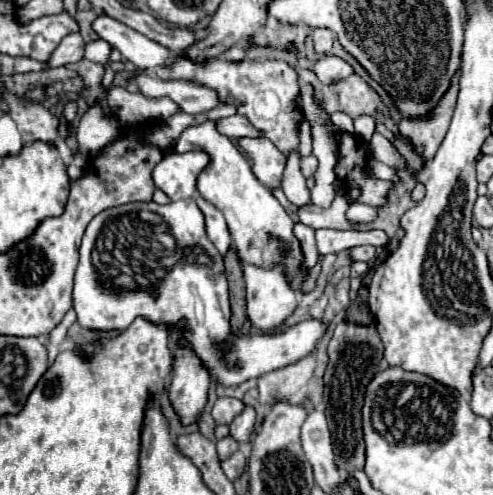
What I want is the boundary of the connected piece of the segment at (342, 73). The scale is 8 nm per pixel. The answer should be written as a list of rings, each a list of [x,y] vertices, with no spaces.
[[[322,56],[314,64],[314,74],[322,80],[322,84],[336,84],[352,74],[352,68],[336,56]]]

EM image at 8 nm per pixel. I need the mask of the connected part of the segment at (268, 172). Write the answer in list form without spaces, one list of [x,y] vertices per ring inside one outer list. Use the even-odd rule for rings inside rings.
[[[240,138],[238,144],[250,156],[256,178],[268,190],[280,188],[284,166],[288,160],[286,154],[282,154],[268,138]]]

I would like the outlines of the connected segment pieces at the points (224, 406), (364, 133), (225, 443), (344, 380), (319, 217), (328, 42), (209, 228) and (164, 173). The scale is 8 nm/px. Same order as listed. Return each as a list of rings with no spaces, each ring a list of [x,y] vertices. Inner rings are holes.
[[[222,396],[216,400],[214,408],[212,408],[212,416],[216,420],[216,424],[230,424],[234,414],[238,414],[238,410],[242,410],[244,402],[238,398],[230,398],[230,396]]]
[[[362,115],[354,120],[354,128],[356,128],[356,136],[362,140],[370,140],[372,132],[375,131],[375,120],[367,115]]]
[[[224,436],[222,440],[216,442],[216,448],[218,448],[218,456],[226,458],[226,454],[232,454],[234,450],[240,448],[240,442],[236,442],[232,436]]]
[[[340,322],[328,344],[328,368],[324,374],[324,404],[328,428],[332,434],[334,464],[338,470],[352,474],[364,466],[364,438],[362,438],[362,394],[366,392],[366,382],[378,372],[382,360],[382,340],[374,326],[360,326],[354,322]]]
[[[338,196],[330,208],[320,206],[302,206],[300,222],[312,228],[336,228],[336,230],[352,230],[352,224],[344,216],[346,198]]]
[[[316,28],[312,32],[314,36],[314,52],[320,54],[320,52],[330,52],[332,48],[332,40],[334,40],[334,34],[330,34],[330,30],[322,30],[322,28]]]
[[[198,196],[194,200],[206,218],[206,234],[208,234],[210,242],[218,248],[220,254],[226,254],[230,244],[232,244],[232,238],[230,238],[230,232],[228,232],[228,226],[226,226],[222,212],[214,204],[206,202],[202,196]]]
[[[166,152],[164,158],[156,164],[152,180],[170,200],[192,198],[196,190],[198,174],[208,166],[210,158],[202,152]]]

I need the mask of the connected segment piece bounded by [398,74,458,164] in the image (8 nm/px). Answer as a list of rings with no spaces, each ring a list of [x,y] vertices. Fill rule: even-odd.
[[[458,74],[454,76],[450,90],[442,96],[438,110],[434,110],[434,114],[430,114],[430,118],[418,118],[418,120],[402,118],[398,124],[400,136],[408,140],[408,144],[426,160],[426,164],[432,162],[440,142],[444,140],[444,136],[448,132],[456,94],[458,94]]]

